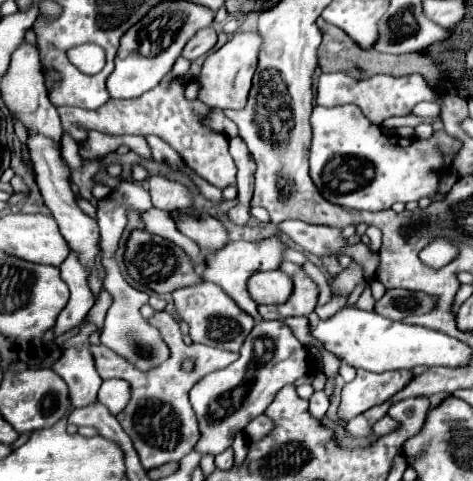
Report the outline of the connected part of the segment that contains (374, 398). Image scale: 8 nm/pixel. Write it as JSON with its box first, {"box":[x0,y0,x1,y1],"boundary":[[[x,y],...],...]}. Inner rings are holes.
{"box":[339,370,413,422],"boundary":[[[357,370],[355,380],[345,384],[341,392],[341,404],[339,404],[341,422],[349,422],[351,418],[359,416],[371,406],[389,400],[411,380],[411,376],[413,374],[409,370],[395,370],[383,374]]]}

